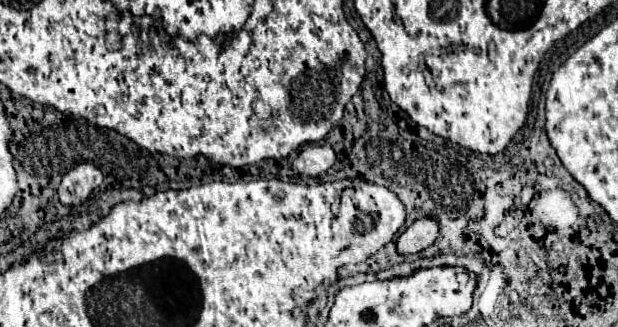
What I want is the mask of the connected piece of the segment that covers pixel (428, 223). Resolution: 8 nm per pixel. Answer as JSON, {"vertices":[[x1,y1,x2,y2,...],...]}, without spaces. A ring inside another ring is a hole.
{"vertices":[[435,216,417,218,397,240,397,250,401,254,415,254,435,242,439,236,439,224]]}

